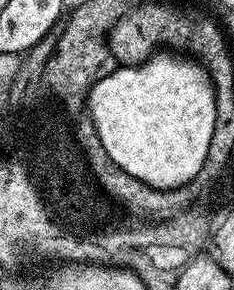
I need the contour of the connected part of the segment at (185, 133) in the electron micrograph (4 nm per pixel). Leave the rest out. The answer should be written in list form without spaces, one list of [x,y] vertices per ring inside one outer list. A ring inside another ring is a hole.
[[[163,54],[152,55],[149,59],[145,59],[143,63],[121,66],[108,76],[93,83],[86,95],[86,115],[87,118],[92,120],[97,137],[101,139],[102,148],[106,149],[106,153],[109,154],[114,165],[121,167],[130,176],[150,187],[156,187],[160,191],[171,191],[174,187],[185,187],[198,173],[198,169],[202,169],[202,165],[206,161],[206,149],[210,149],[210,137],[214,133],[218,122],[218,91],[210,78],[209,72],[199,62],[188,57],[181,57],[179,54],[176,54],[177,56]]]

